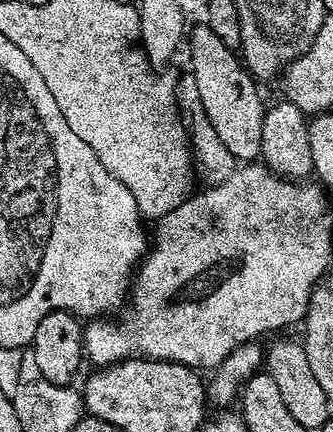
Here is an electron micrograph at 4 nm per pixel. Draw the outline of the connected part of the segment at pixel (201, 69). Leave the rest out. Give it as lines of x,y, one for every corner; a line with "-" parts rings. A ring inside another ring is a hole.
201,26
195,32
193,29
188,36
188,48
189,44
190,68
194,71
194,88
198,91
196,98
217,137
238,162
257,161
262,154
262,127
266,117
259,85
242,63
239,53
235,49
233,52
226,45
229,43
211,28

